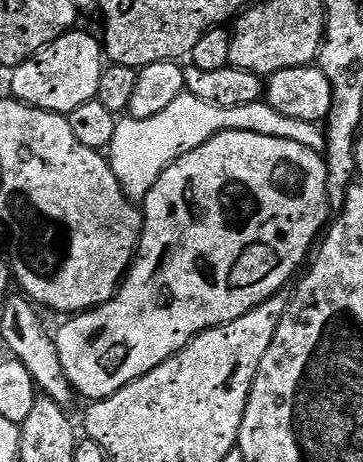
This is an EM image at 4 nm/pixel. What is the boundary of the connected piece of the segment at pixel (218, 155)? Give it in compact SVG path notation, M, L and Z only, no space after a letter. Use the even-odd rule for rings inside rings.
M223 132L210 138L202 146L190 150L190 154L178 158L160 175L158 182L154 182L150 194L142 201L142 215L144 230L140 234L140 246L116 295L90 312L82 312L65 319L68 321L61 326L60 333L57 331L54 336L56 341L54 355L62 362L62 370L66 370L66 378L71 382L73 389L79 395L81 392L86 398L85 401L88 402L101 400L122 390L122 386L150 374L150 370L162 366L162 362L166 362L171 356L182 351L199 332L217 328L226 322L234 322L234 318L242 318L242 314L254 310L262 302L277 295L281 291L280 287L288 279L291 281L297 275L296 267L300 263L303 265L309 259L318 237L325 231L326 221L330 216L328 167L324 164L323 155L306 146L298 146L298 142L290 142L282 138L266 138L262 134L249 132Z

